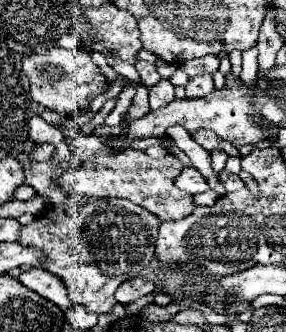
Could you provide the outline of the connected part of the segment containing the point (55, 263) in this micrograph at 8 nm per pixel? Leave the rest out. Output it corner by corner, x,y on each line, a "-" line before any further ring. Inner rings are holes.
67,146
57,148
57,160
47,160
47,162
33,162
31,168
27,170
27,184
33,187
38,195
47,196
51,200
51,208
43,214
43,226
37,222
37,218
21,228
21,238
19,242
29,248
37,248
43,252
43,270
55,274
61,278
61,282
67,286
71,302
77,306
83,306
85,310
93,314
109,314
111,308
117,304
115,300
115,290
121,282
139,276
141,270
149,266
153,260
155,252
155,242
159,234
159,218
151,214
149,210
143,210
141,206
135,206
129,200
119,200
119,198
109,198
107,202
99,198
89,198
89,196
75,196
71,198
67,192
61,188
55,188
51,184
51,168
59,162
63,162
69,154

